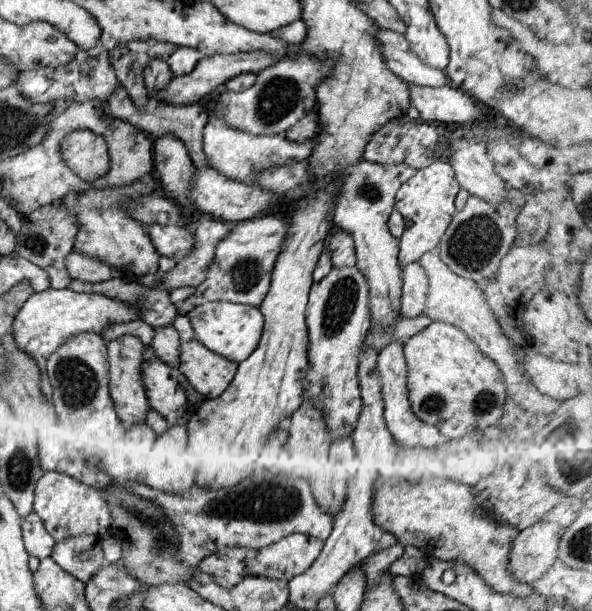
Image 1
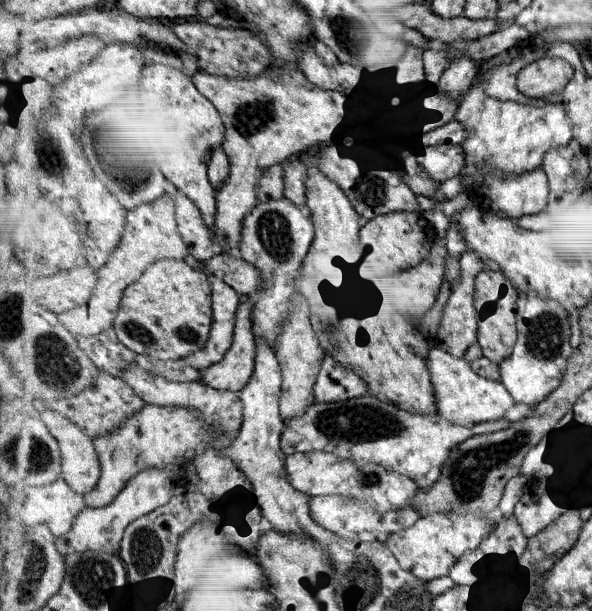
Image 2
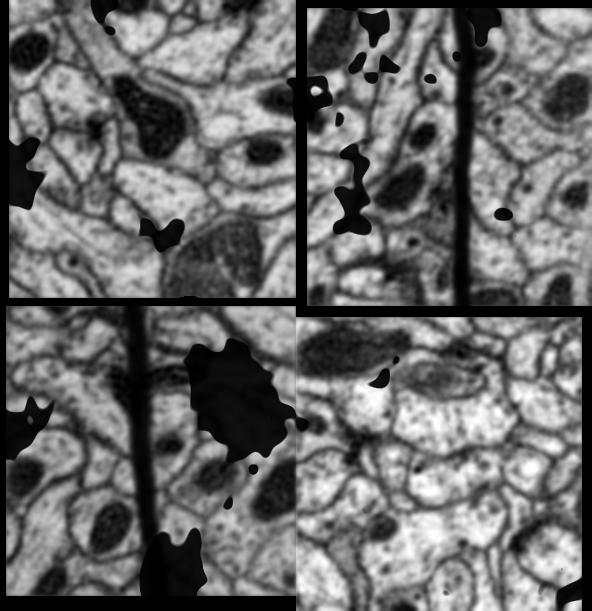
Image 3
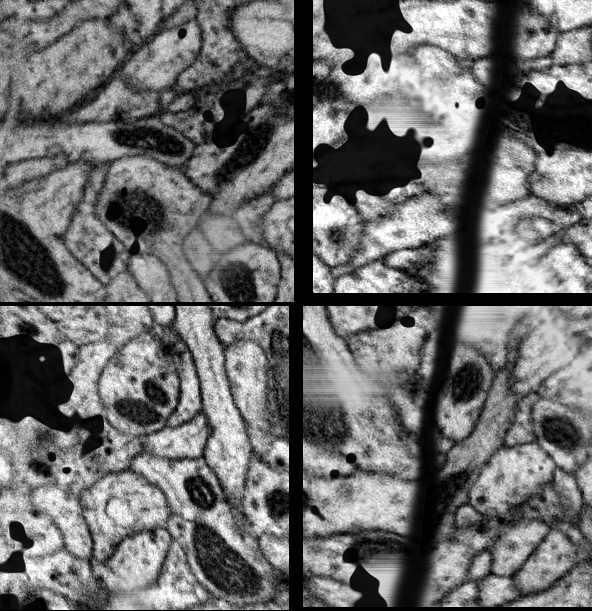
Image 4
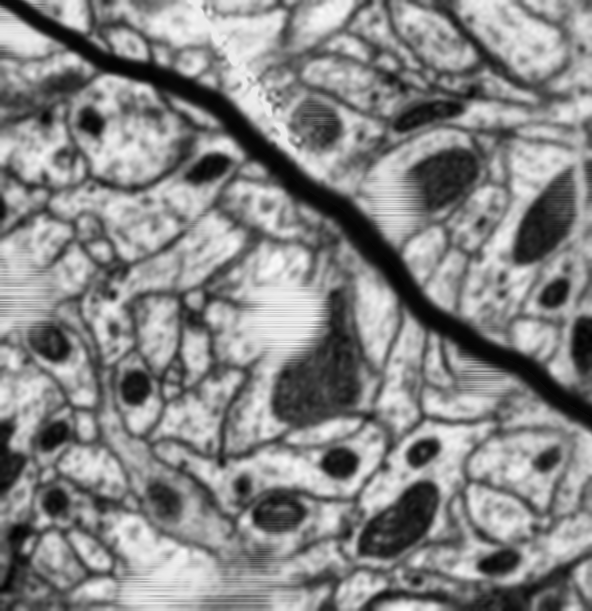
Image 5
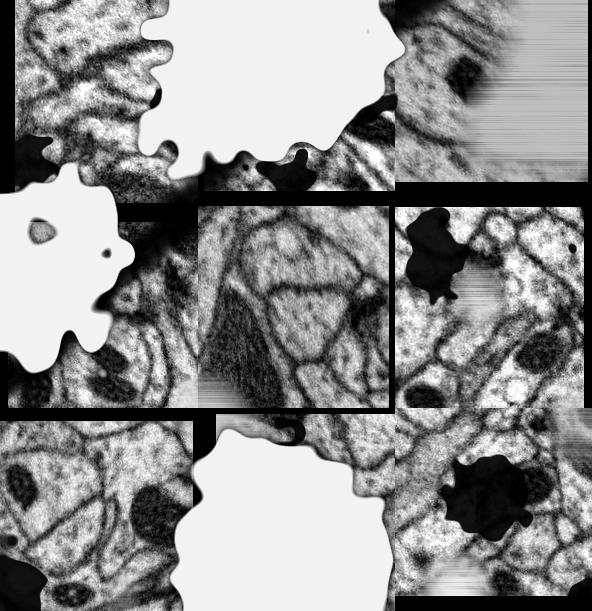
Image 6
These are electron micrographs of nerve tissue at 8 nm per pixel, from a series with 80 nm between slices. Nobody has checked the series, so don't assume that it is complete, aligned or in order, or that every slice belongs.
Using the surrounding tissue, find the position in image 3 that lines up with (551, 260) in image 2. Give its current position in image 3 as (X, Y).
(395, 538)

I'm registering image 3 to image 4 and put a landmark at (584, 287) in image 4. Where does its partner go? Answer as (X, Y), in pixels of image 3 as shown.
(336, 525)

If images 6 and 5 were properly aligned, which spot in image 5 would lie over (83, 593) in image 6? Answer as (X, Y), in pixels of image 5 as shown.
(490, 562)

